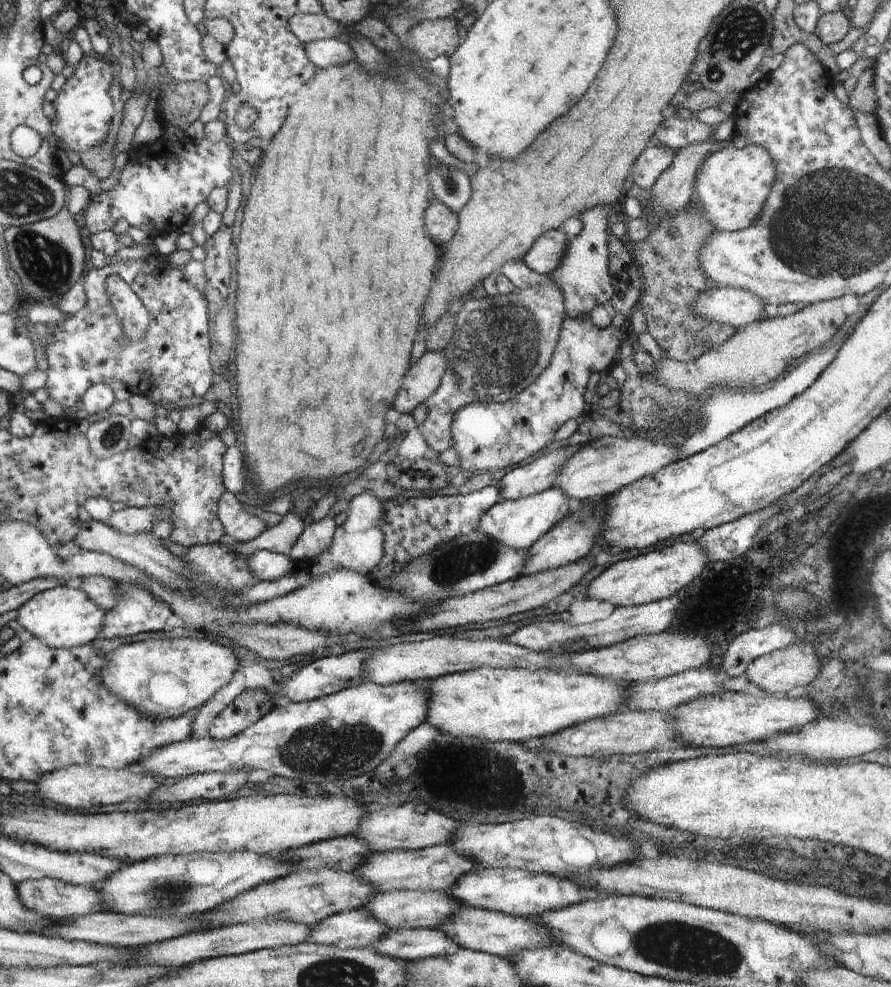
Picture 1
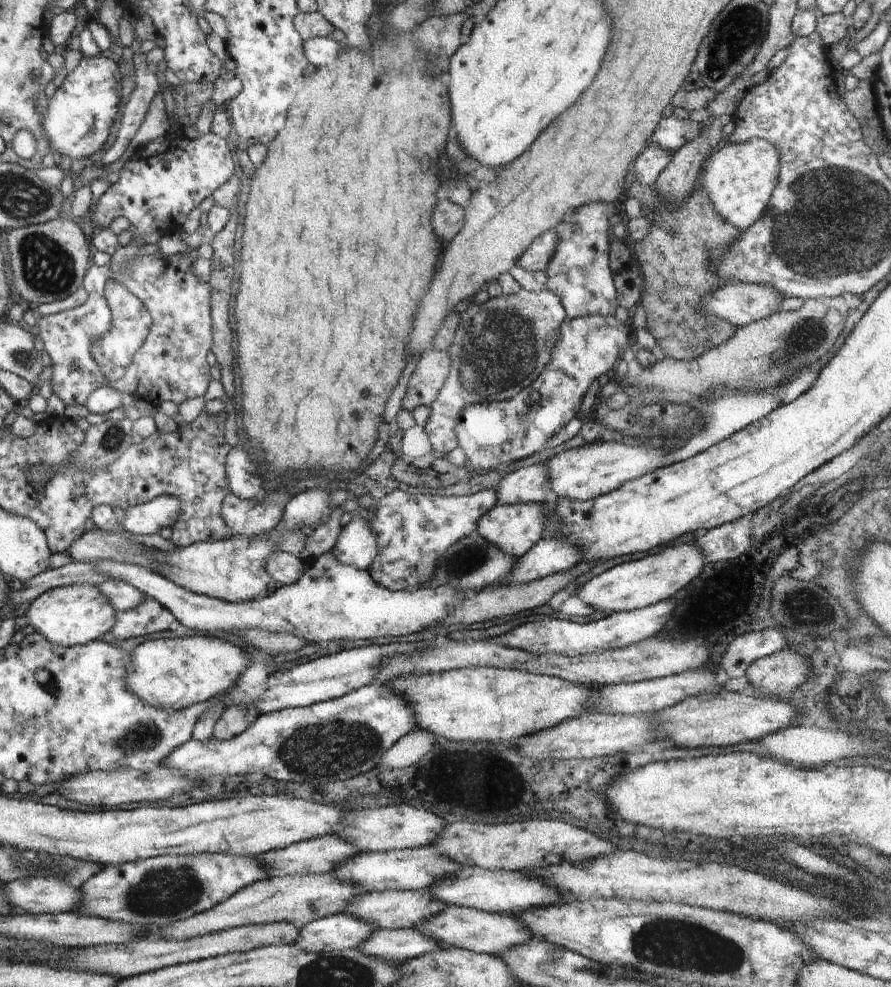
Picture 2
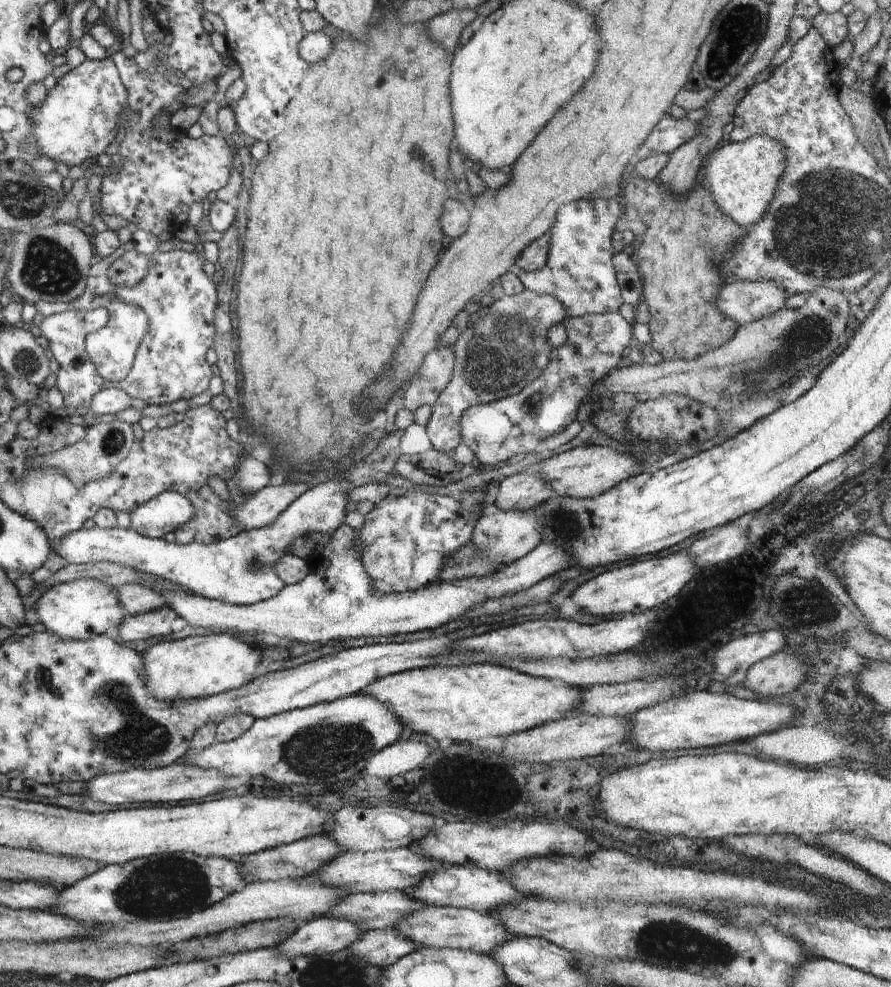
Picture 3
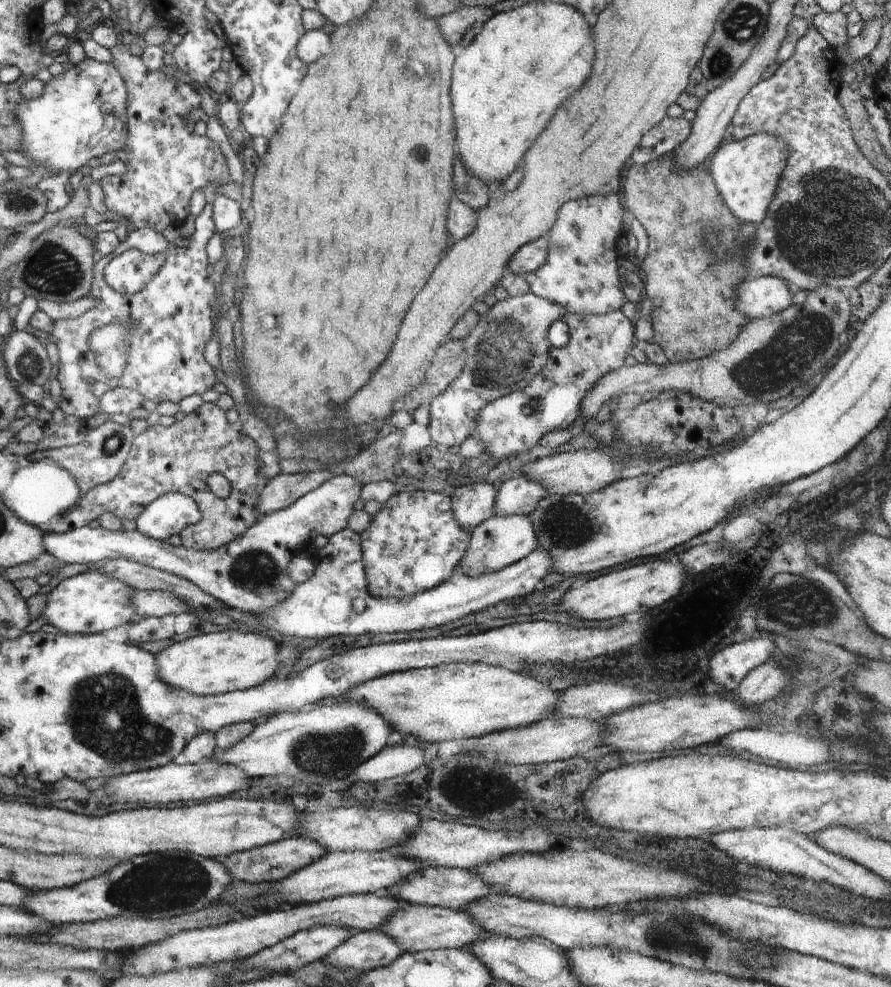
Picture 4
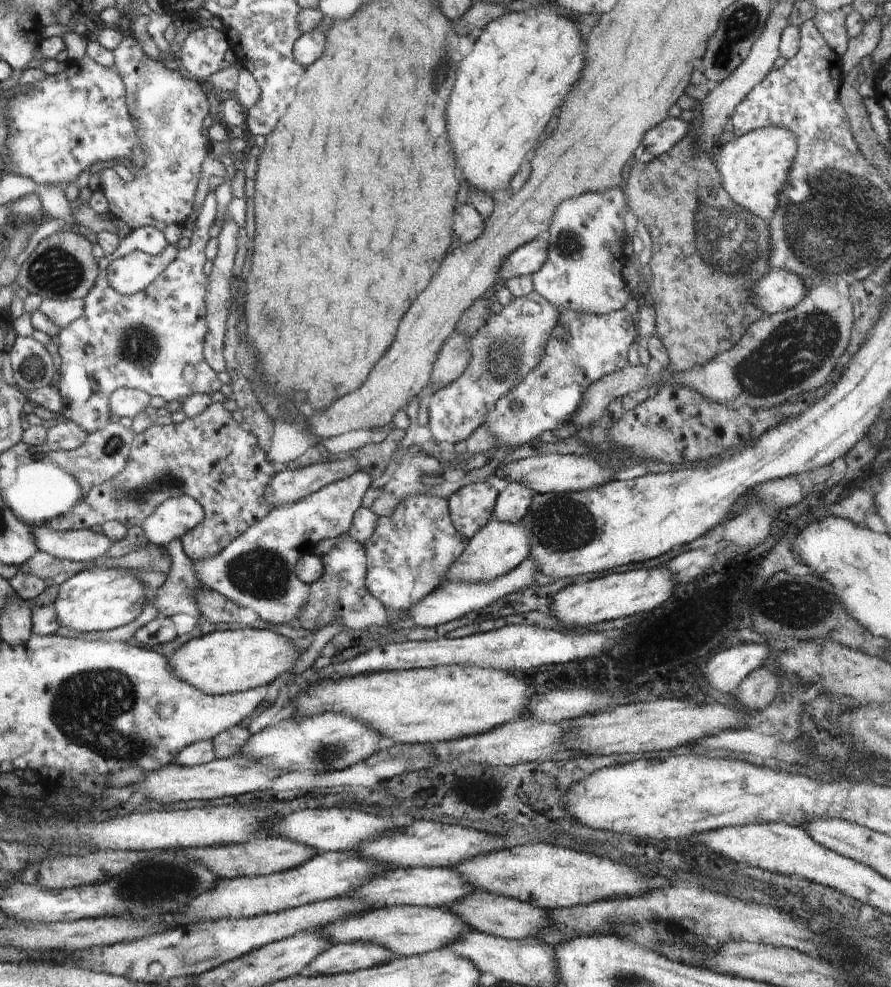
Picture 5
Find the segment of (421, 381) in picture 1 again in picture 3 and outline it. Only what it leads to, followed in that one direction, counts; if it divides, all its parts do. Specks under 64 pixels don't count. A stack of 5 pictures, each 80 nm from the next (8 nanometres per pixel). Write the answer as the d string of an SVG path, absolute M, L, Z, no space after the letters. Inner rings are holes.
M438 346L426 355L416 377L404 391L404 405L414 412L419 406L433 405L448 386L455 367L455 348Z

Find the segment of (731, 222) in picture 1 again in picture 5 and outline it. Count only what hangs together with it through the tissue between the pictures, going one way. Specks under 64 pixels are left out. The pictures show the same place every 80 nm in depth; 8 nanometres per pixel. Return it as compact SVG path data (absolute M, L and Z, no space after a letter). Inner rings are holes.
M760 128L718 146L713 152L722 188L738 206L769 221L778 204L778 194L788 182L788 168L796 156L796 136L786 128Z

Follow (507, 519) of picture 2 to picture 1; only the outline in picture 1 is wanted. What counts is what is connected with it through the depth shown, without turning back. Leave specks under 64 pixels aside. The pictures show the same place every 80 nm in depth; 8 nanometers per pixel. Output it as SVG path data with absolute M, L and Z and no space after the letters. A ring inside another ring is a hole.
M556 487L515 501L500 500L480 517L475 530L507 547L516 550L529 549L545 532L568 514L572 504L574 502Z

